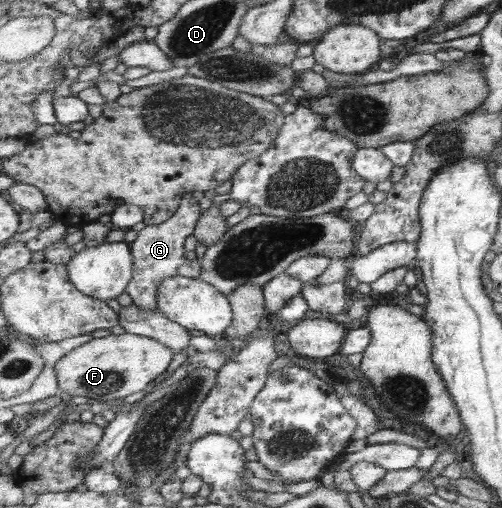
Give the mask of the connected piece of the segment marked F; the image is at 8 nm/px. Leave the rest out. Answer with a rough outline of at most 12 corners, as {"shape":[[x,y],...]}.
{"shape":[[125,332],[56,364],[61,391],[122,399],[157,380],[175,351]]}

